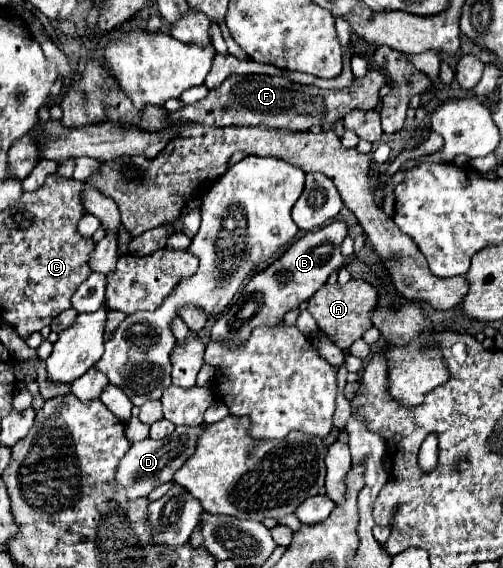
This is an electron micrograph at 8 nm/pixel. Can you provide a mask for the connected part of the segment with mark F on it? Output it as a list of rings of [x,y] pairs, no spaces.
[[[368,70],[366,76],[354,78],[348,88],[320,90],[316,86],[290,84],[282,76],[228,76],[220,88],[208,92],[208,96],[196,104],[184,106],[178,112],[170,112],[172,120],[190,120],[206,126],[268,126],[284,130],[308,130],[314,124],[334,124],[354,108],[372,110],[380,102],[380,88],[386,86],[386,74],[382,70]]]

